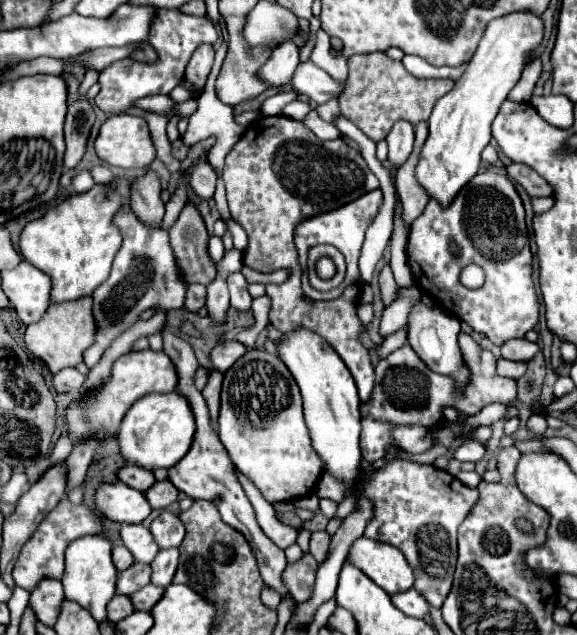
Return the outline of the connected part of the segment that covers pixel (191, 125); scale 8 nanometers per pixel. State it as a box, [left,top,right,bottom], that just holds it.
[181,40,244,251]

